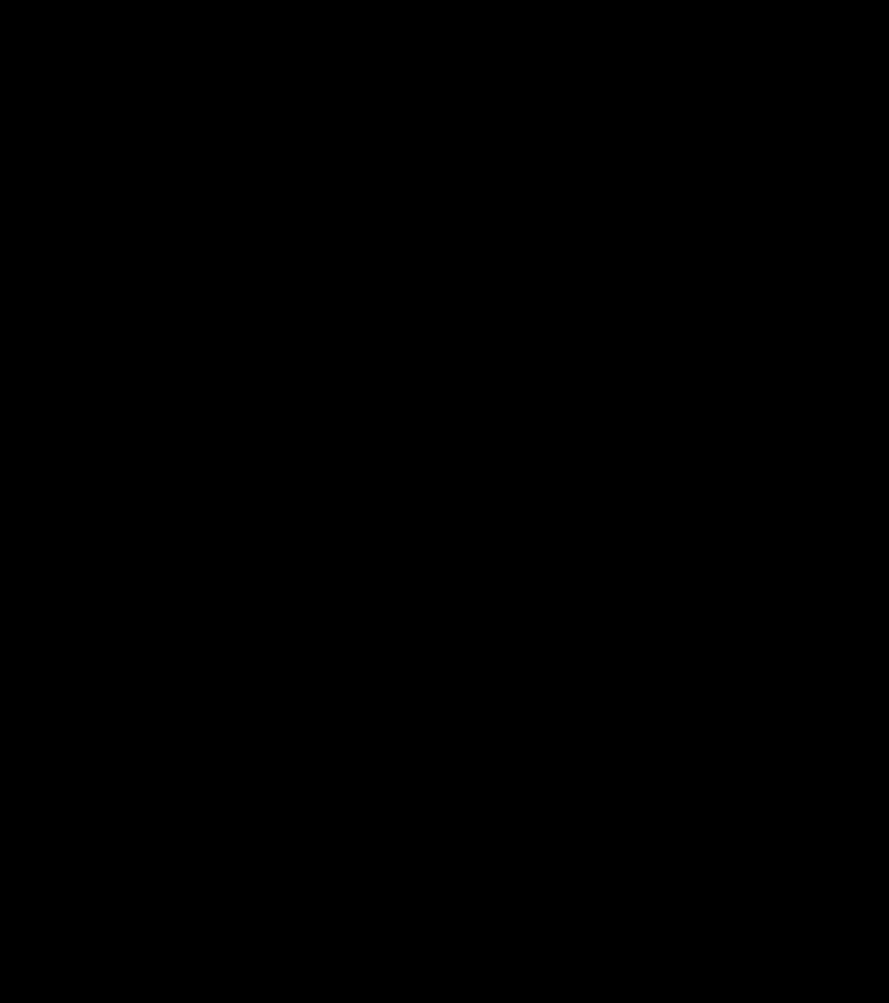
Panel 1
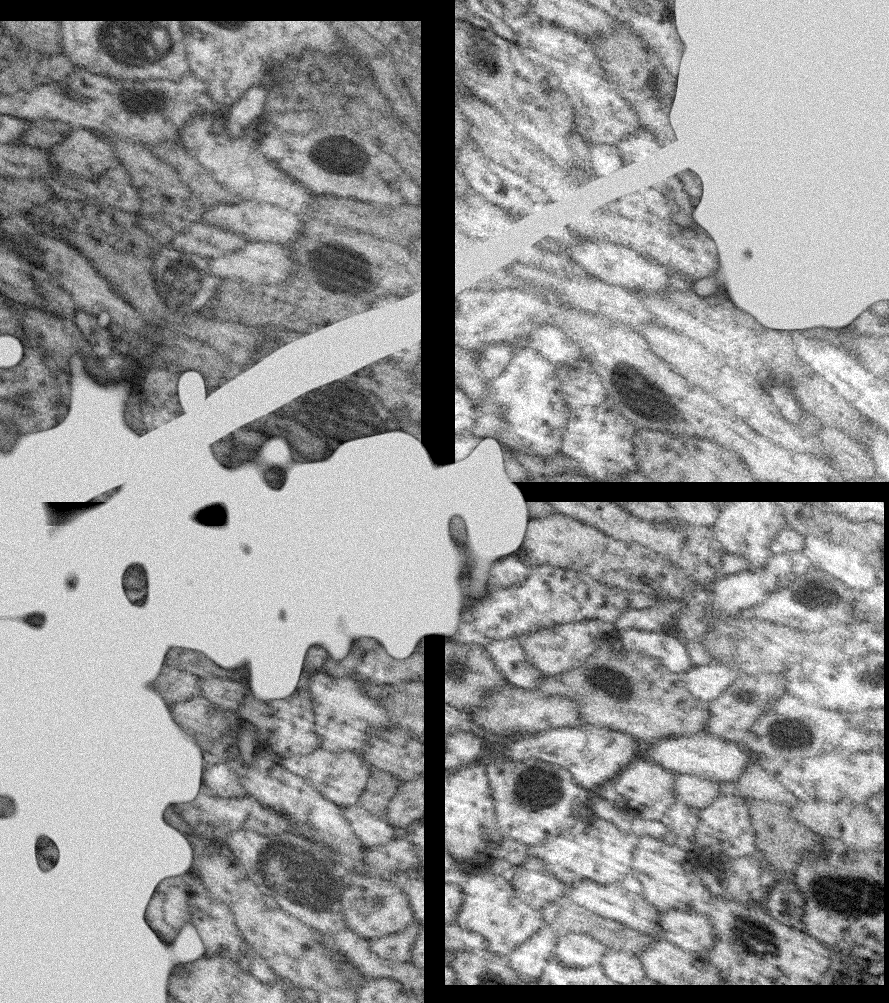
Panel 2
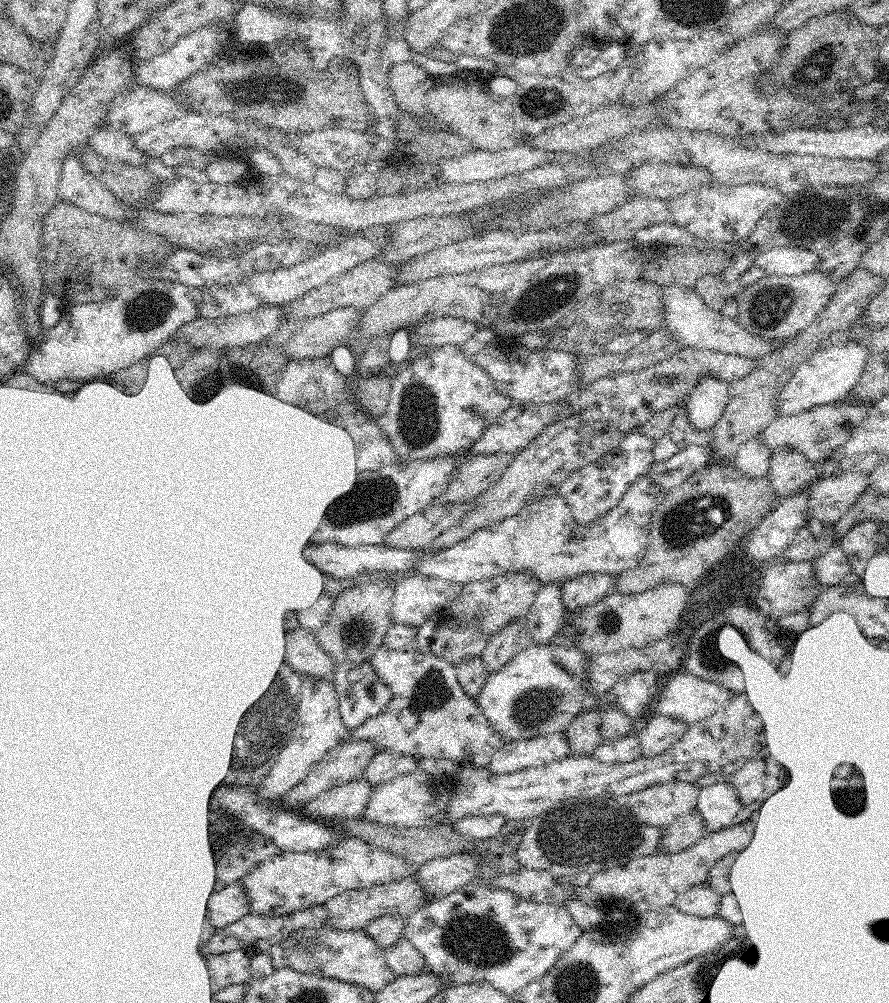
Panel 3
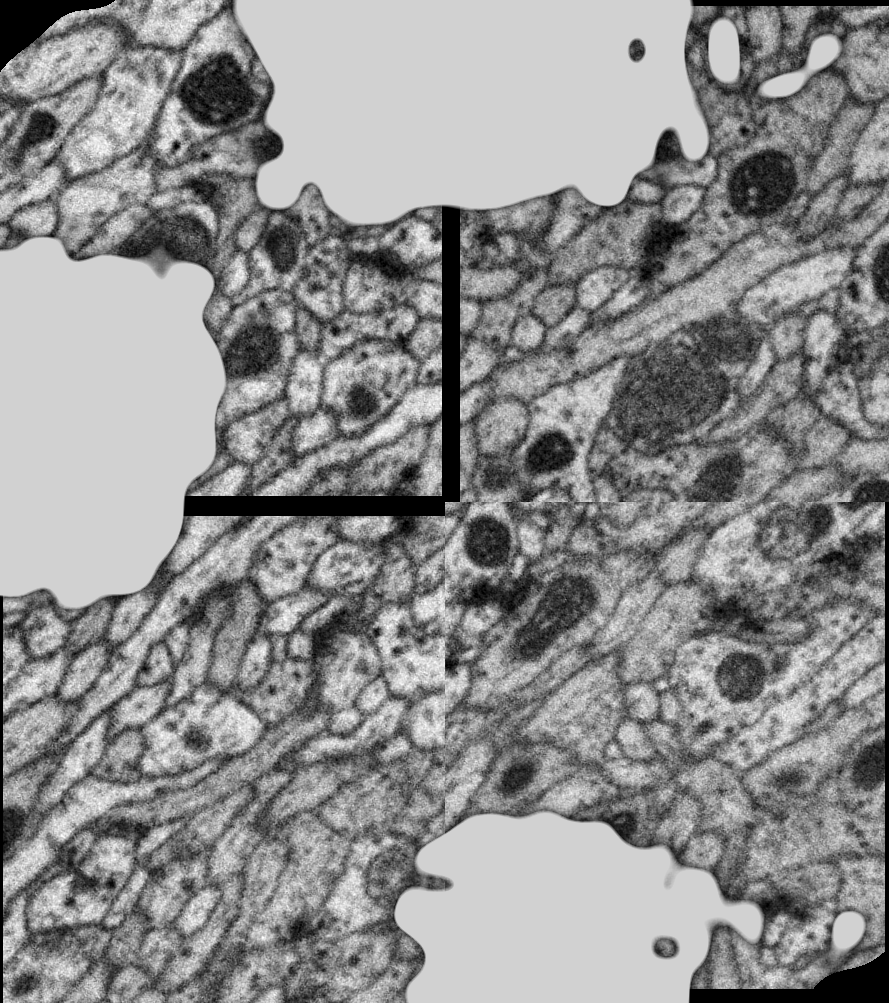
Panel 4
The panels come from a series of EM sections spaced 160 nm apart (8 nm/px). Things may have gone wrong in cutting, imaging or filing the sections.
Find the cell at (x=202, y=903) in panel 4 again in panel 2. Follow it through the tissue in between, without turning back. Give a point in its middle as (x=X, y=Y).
(x=850, y=569)

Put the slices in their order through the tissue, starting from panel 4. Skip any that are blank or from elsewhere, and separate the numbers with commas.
4, 3, 2

